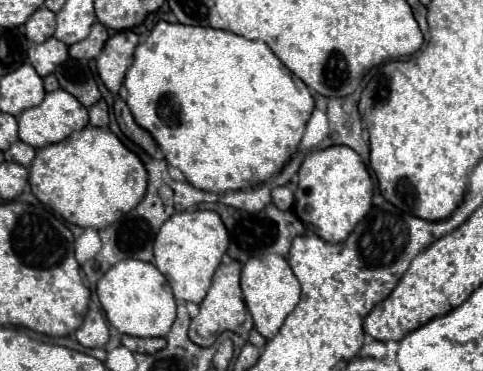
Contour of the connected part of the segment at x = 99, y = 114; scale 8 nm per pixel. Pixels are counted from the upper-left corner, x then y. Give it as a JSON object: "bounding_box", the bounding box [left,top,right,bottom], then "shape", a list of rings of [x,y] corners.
{"bounding_box":[89,102,109,128],"shape":[[[105,102],[93,104],[93,106],[89,108],[89,116],[91,116],[91,124],[93,124],[93,126],[107,128],[107,124],[109,124],[109,114],[107,114],[107,104],[105,104]]]}

